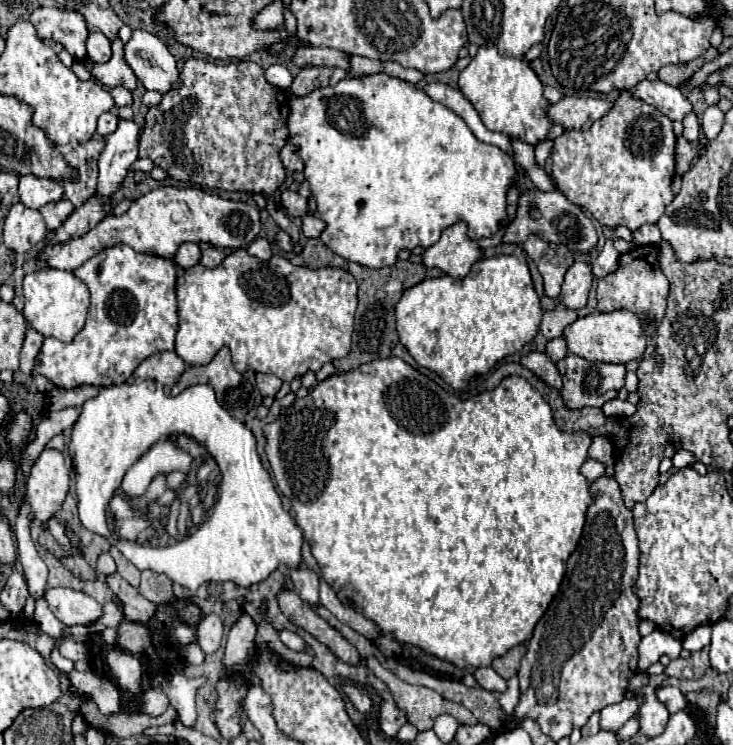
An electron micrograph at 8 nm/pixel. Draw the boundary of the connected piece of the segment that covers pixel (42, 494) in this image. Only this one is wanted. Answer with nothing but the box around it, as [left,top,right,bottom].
[25,448,69,530]

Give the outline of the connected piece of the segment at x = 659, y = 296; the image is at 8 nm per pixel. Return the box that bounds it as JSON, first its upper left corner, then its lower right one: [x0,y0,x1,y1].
[597,246,669,334]

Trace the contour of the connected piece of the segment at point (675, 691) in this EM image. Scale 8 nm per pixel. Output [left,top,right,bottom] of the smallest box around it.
[657,686,687,714]

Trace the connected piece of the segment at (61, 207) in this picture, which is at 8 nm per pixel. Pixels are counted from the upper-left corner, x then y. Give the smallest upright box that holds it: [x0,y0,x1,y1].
[39,198,75,230]

